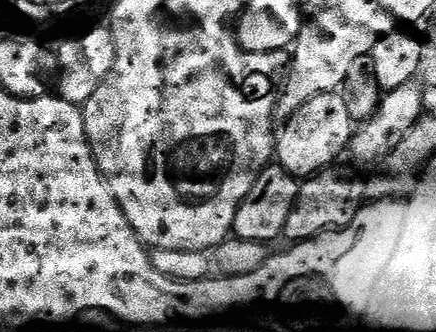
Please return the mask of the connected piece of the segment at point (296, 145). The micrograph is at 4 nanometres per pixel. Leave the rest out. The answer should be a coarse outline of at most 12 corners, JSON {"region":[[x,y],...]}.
{"region":[[322,91],[281,124],[276,159],[309,177],[347,150],[345,95]]}

